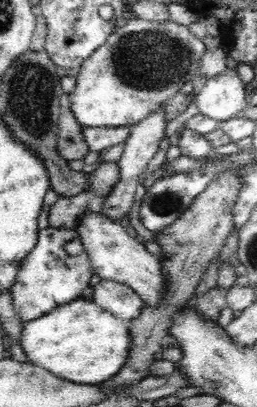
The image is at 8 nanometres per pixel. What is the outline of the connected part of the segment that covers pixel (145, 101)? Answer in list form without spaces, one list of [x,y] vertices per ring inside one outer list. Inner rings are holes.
[[[129,19],[123,27],[116,28],[104,45],[83,61],[76,76],[74,91],[70,94],[71,112],[82,128],[86,127],[130,127],[148,118],[167,99],[176,97],[184,83],[199,75],[200,58],[207,50],[202,39],[194,36],[188,26],[175,21],[156,23],[146,19]]]

